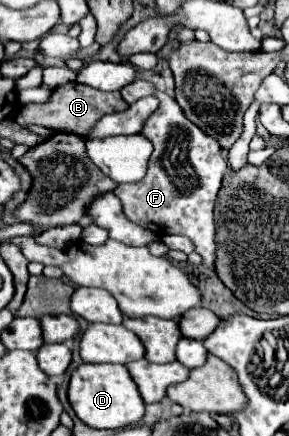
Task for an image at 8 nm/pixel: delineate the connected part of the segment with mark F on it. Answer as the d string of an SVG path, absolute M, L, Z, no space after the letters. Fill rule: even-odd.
M166 92L154 94L160 100L158 110L146 120L142 134L152 140L154 152L148 162L148 174L136 184L118 184L114 196L122 202L124 216L154 232L156 236L180 234L194 242L194 250L202 256L202 266L214 270L216 254L216 224L214 202L220 190L222 176L228 168L222 148L214 138L194 126L174 98Z

